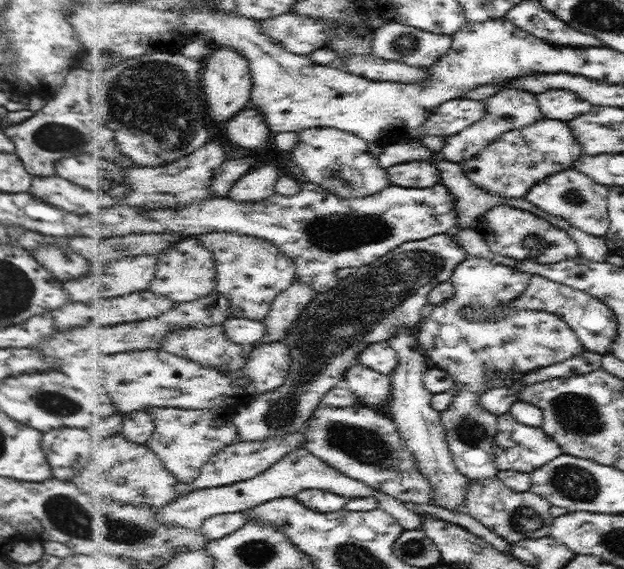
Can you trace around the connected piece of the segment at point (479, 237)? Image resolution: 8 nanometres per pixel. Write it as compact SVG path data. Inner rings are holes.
M456 228L450 234L459 241L459 245L463 245L467 249L467 252L473 256L495 259L499 260L503 265L509 265L514 268L518 267L518 263L520 262L518 259L495 252L478 228Z

